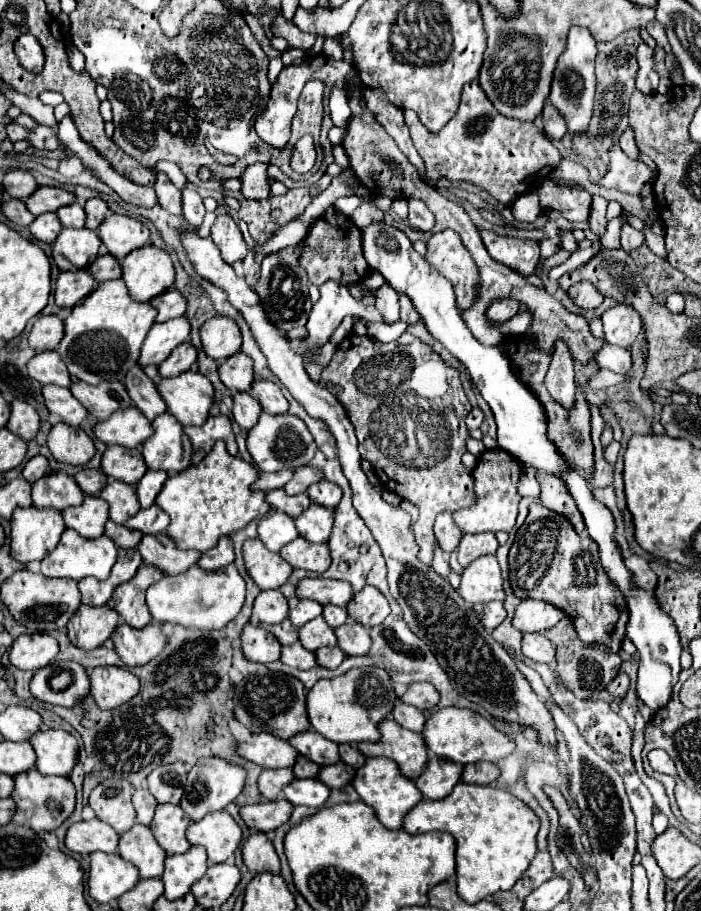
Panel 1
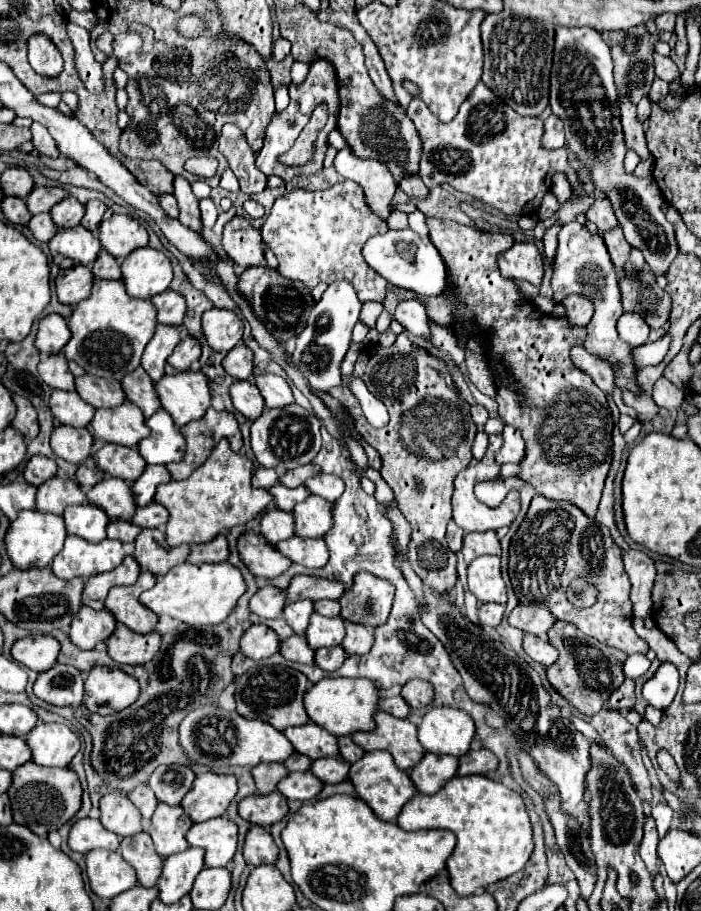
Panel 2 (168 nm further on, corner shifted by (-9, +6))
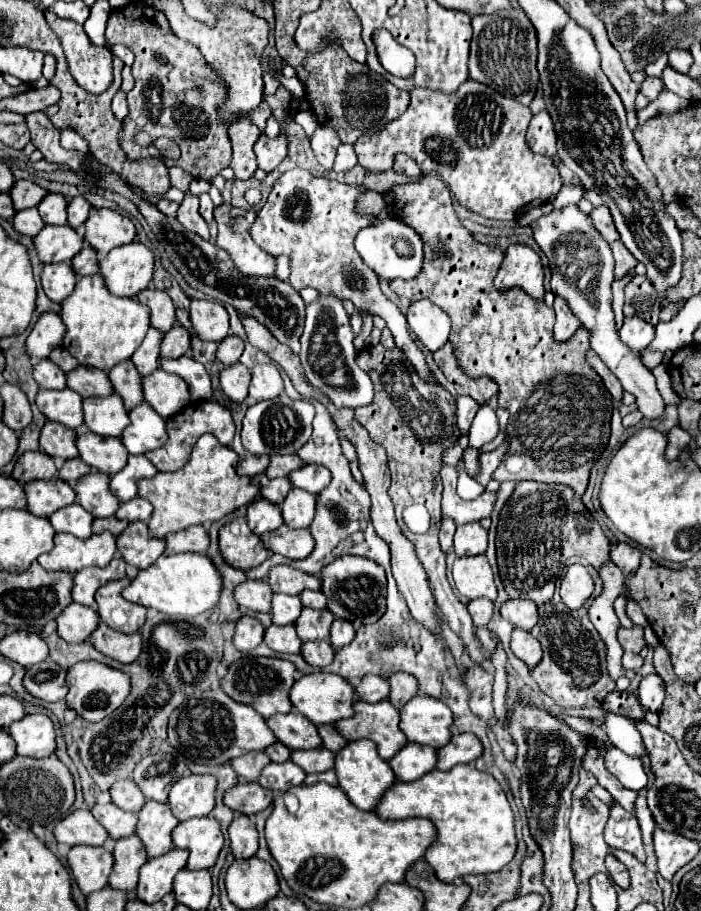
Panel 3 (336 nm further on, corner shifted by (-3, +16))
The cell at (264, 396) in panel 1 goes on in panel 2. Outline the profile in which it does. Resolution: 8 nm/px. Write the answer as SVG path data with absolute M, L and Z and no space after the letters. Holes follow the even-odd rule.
M259 374L255 376L255 384L265 398L267 408L283 408L295 402L289 384L277 374Z

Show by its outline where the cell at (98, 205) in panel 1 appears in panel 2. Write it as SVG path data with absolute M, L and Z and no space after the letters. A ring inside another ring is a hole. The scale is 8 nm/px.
M89 200L89 202L85 204L85 210L87 210L87 212L85 212L81 224L83 224L87 230L91 230L93 234L97 234L99 224L101 224L105 212L107 212L107 206L105 206L101 200Z

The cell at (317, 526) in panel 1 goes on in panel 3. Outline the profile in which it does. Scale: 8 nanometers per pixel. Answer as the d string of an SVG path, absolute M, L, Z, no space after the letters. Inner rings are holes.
M293 488L281 504L281 514L283 522L289 528L309 528L315 516L315 496L305 490Z

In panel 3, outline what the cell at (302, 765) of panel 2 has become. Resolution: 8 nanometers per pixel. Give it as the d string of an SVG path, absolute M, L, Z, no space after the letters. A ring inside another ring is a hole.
M275 742L271 746L265 748L265 754L273 760L273 762L285 762L289 756L291 756L291 750L285 748L281 742Z

